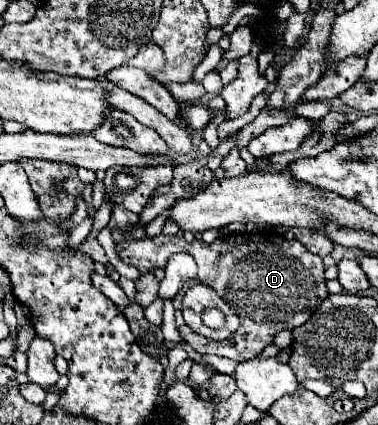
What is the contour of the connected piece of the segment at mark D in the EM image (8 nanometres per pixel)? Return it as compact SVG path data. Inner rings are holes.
M272 230L270 232L256 232L256 234L248 234L248 232L230 234L230 236L218 238L214 244L204 244L202 240L194 240L188 244L182 236L160 234L156 238L124 240L120 244L116 244L116 252L122 262L136 266L140 272L164 268L170 254L174 254L174 252L190 252L198 262L198 282L212 286L220 294L220 298L224 298L232 306L232 310L240 316L240 328L236 330L236 334L232 338L228 338L224 342L214 342L214 340L208 340L198 334L180 334L180 336L182 336L182 340L190 342L190 346L200 354L226 356L226 358L232 358L238 362L256 358L268 344L272 344L274 336L280 330L292 330L292 328L304 324L310 318L310 314L320 306L320 302L328 296L322 258L308 252L298 240L288 240Z

